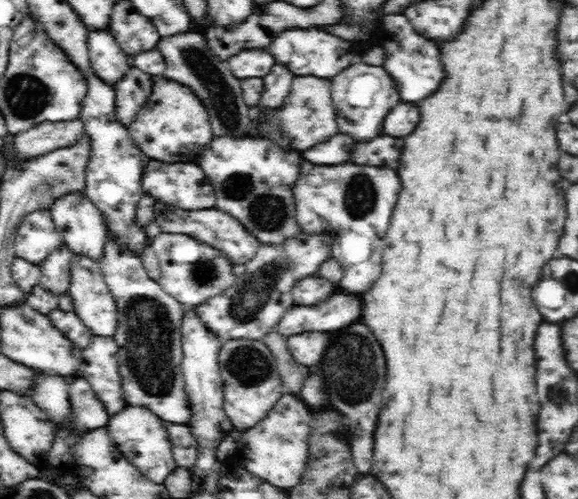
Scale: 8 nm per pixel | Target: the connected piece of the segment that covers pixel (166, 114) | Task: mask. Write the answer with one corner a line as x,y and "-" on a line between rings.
164,76
153,82
151,96
128,126
128,131
133,144
144,155
167,164
174,164
176,160
196,160
194,156
212,140
208,112
200,98
188,86

